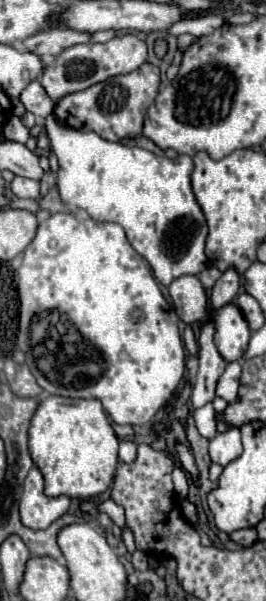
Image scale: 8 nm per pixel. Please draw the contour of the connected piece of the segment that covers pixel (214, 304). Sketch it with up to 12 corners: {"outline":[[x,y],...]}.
{"outline":[[234,268],[226,270],[212,288],[210,308],[230,304],[240,288]]}

